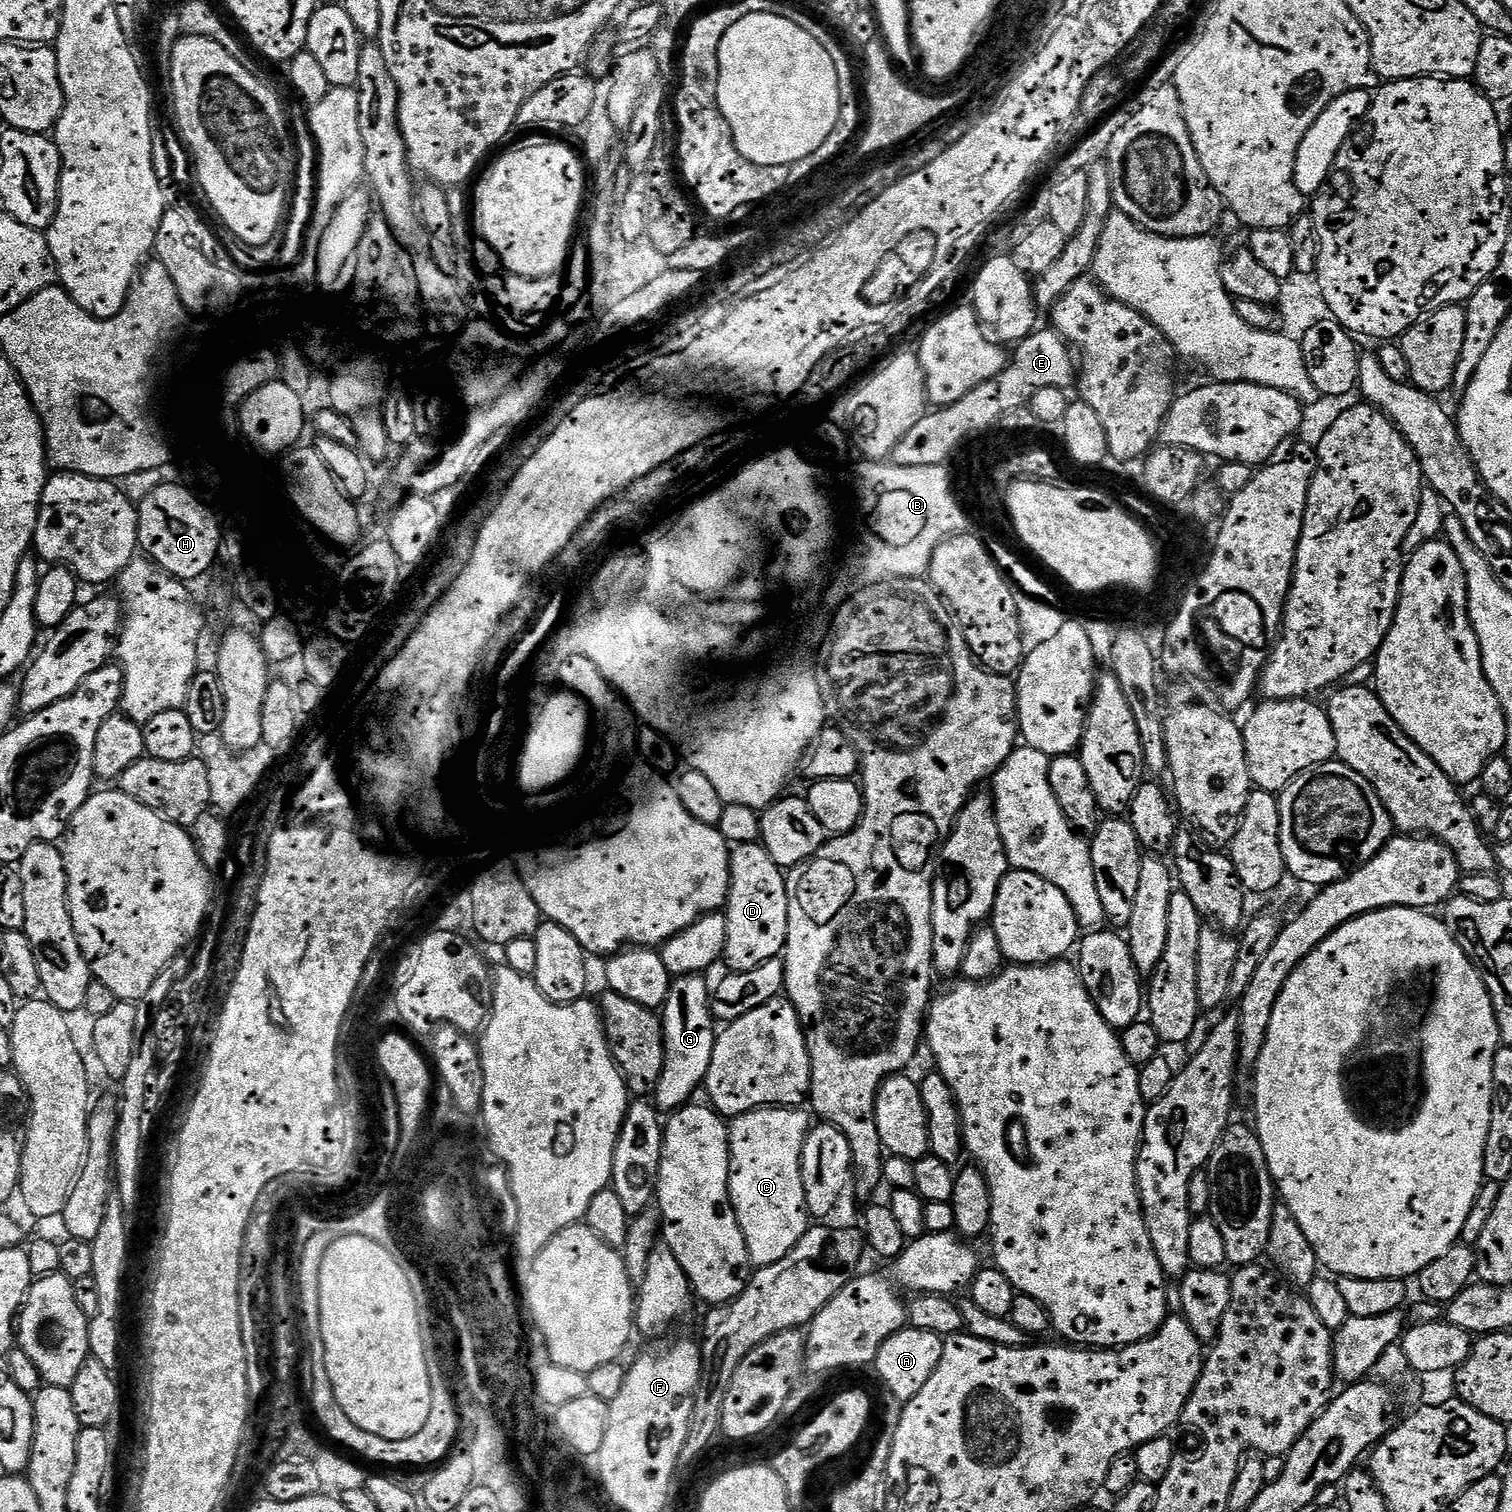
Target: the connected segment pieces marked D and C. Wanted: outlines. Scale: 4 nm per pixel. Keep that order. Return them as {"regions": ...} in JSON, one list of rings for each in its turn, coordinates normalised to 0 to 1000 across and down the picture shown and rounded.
{"regions":[[[[502,558],[493,558],[486,562],[484,567],[484,589],[481,592],[480,605],[481,607],[481,623],[479,627],[478,634],[485,644],[497,643],[510,635],[518,633],[521,626],[521,613],[524,593],[522,592],[522,585],[519,583],[519,575],[515,574],[509,567],[507,560]]],[[[500,733],[486,739],[481,747],[481,789],[499,838],[517,834],[536,811],[529,771],[532,754],[536,748],[535,736],[532,735],[529,733]]]]}

